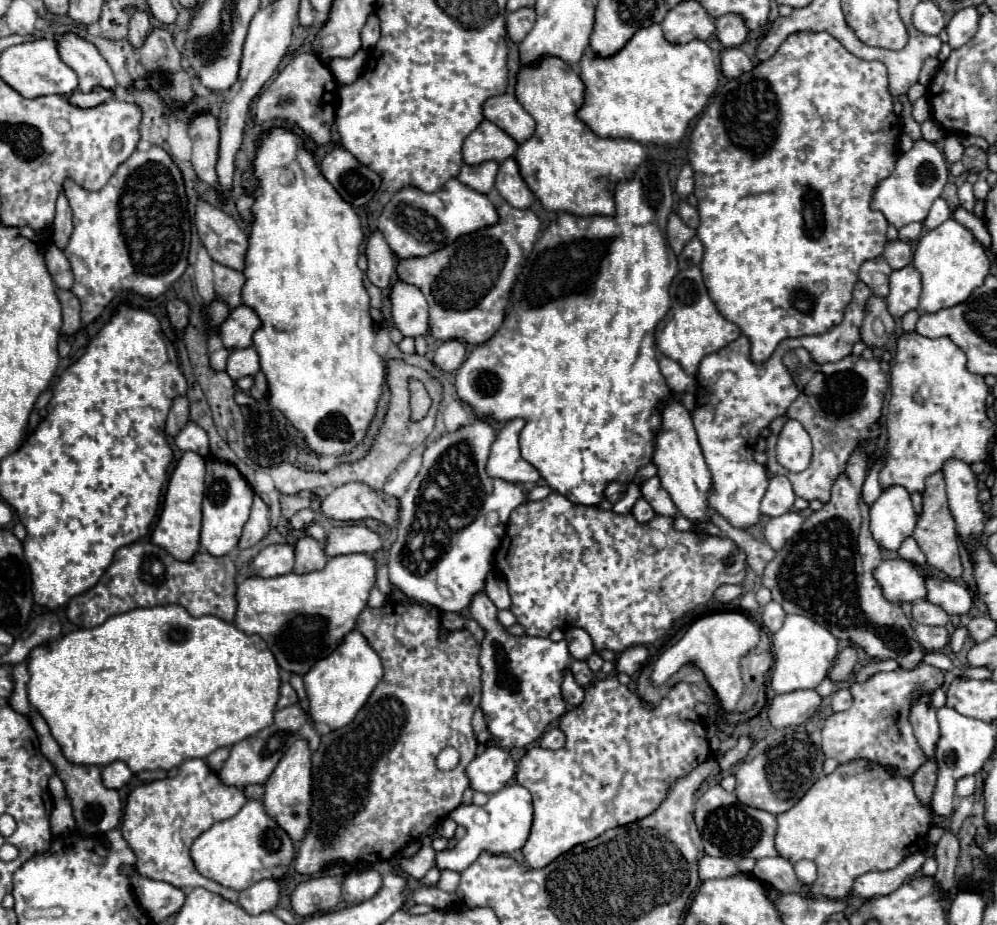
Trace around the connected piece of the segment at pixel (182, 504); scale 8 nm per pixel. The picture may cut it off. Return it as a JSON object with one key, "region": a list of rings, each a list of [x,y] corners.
{"region":[[[183,452],[177,462],[163,500],[161,516],[153,528],[151,542],[165,548],[177,560],[191,560],[199,550],[199,530],[201,530],[201,500],[205,490],[205,458],[193,452]]]}

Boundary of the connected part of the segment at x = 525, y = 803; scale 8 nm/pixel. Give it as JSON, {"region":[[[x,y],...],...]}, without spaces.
{"region":[[[509,784],[503,790],[495,792],[485,806],[475,804],[459,804],[449,812],[449,818],[457,824],[467,828],[465,838],[461,838],[453,848],[447,848],[443,852],[435,852],[435,866],[439,870],[453,870],[463,872],[467,866],[471,866],[477,856],[487,850],[493,854],[511,854],[519,850],[531,830],[533,820],[533,806],[531,806],[531,794],[527,788],[519,784]]]}

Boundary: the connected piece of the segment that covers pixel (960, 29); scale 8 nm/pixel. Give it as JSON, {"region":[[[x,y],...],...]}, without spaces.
{"region":[[[967,6],[959,12],[955,12],[947,24],[949,46],[959,48],[959,46],[967,44],[977,34],[979,20],[981,20],[981,12],[977,10],[977,6]]]}

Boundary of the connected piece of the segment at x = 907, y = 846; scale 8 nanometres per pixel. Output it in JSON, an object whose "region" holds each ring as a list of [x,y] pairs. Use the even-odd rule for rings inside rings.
{"region":[[[859,758],[857,762],[839,764],[839,766],[835,768],[835,772],[821,776],[821,778],[805,792],[805,796],[803,796],[791,810],[787,810],[787,812],[783,812],[783,814],[777,816],[779,826],[777,826],[777,836],[775,836],[775,848],[777,848],[777,852],[779,852],[785,860],[789,860],[791,864],[797,862],[797,860],[803,860],[803,858],[813,860],[813,862],[817,864],[819,876],[817,876],[817,880],[815,880],[813,886],[811,886],[811,892],[813,892],[815,896],[825,896],[825,898],[831,898],[831,900],[843,900],[843,898],[849,896],[849,890],[853,890],[853,882],[855,882],[861,874],[867,874],[867,872],[881,872],[881,870],[893,870],[893,866],[899,866],[909,854],[925,852],[925,850],[927,850],[927,832],[929,832],[929,828],[931,828],[931,820],[933,820],[933,818],[931,818],[931,810],[915,796],[911,778],[899,776],[893,766],[873,766],[873,762],[865,762],[865,758]]]}

